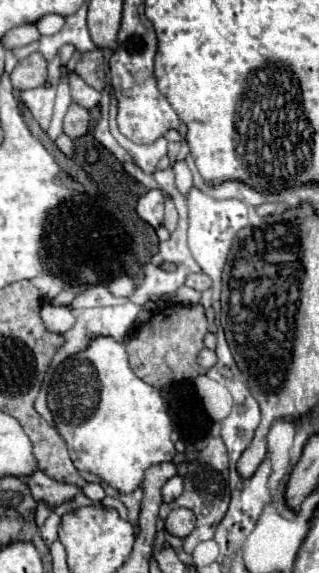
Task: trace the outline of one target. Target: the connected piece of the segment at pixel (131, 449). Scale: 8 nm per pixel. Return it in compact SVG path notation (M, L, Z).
M93 336L83 352L65 358L55 368L47 392L47 406L53 412L61 438L69 446L75 468L99 476L103 482L111 484L123 494L133 492L143 482L143 474L149 466L169 462L175 456L171 442L175 425L167 404L157 388L135 376L127 360L125 346L111 336Z

